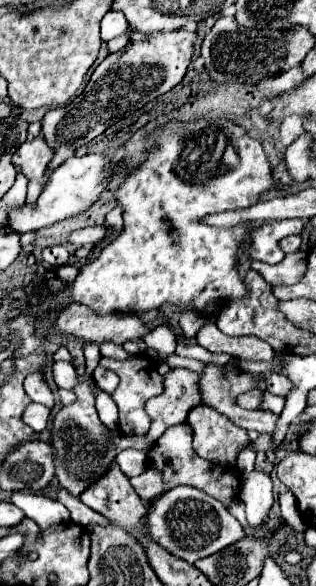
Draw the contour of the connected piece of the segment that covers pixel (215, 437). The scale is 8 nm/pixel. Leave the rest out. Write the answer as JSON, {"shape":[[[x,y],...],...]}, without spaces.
{"shape":[[[208,405],[194,407],[188,425],[194,429],[194,451],[216,465],[234,467],[238,453],[248,445],[246,429],[240,429]]]}

